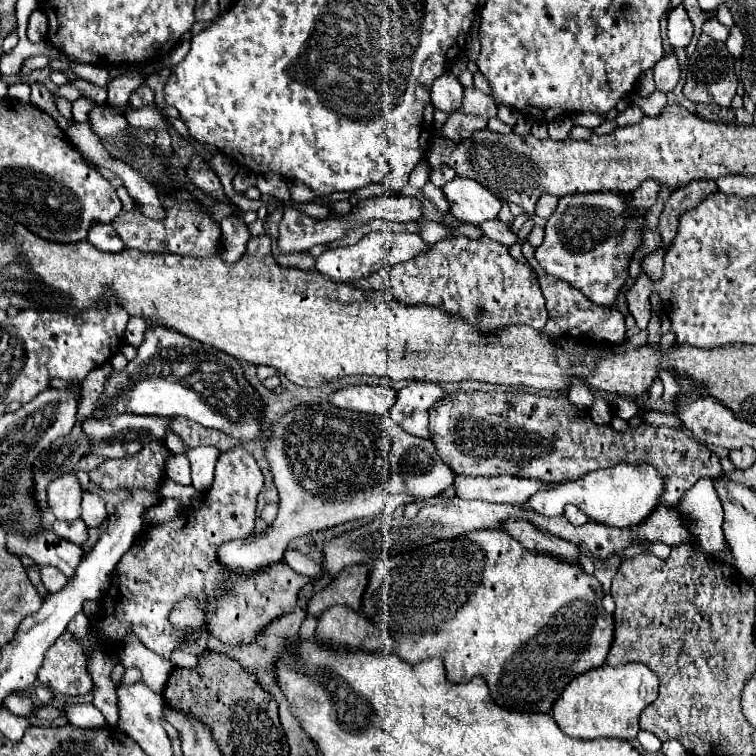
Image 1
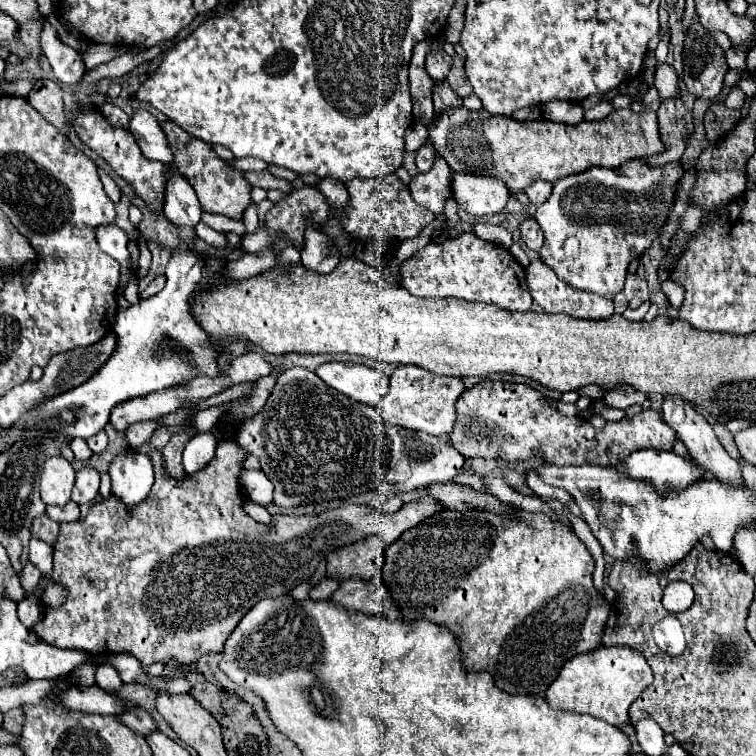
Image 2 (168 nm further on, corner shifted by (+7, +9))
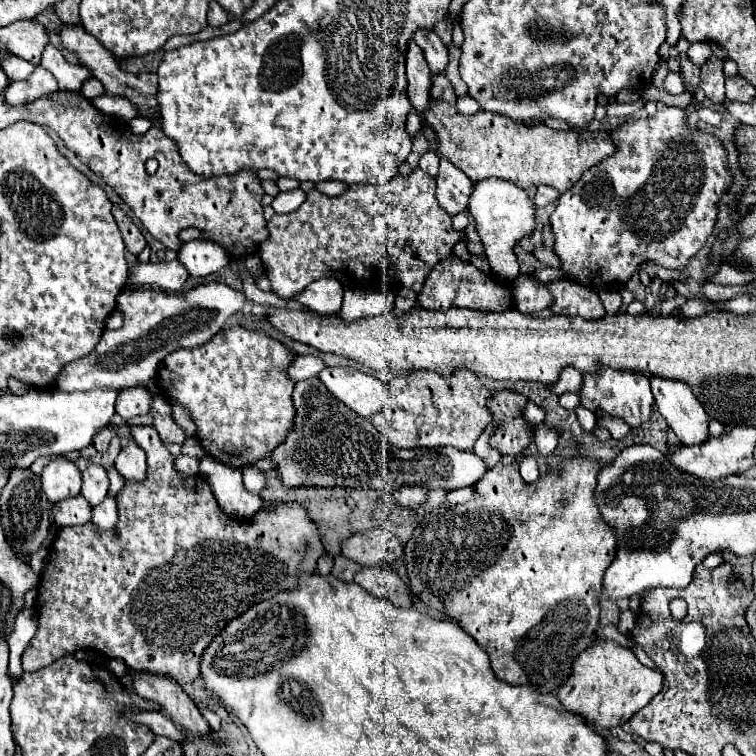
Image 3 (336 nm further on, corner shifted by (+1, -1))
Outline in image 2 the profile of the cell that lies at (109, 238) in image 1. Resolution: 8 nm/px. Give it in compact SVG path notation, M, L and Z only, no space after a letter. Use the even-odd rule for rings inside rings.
M109 224L105 228L97 228L97 242L101 244L101 250L105 250L111 258L115 258L119 262L121 268L121 280L119 280L119 308L127 308L129 302L123 298L123 290L129 284L129 280L133 278L133 264L131 264L131 254L127 250L127 234L115 226Z

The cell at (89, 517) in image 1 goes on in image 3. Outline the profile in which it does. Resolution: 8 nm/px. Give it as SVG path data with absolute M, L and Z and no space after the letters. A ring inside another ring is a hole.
M91 464L83 472L83 488L81 488L81 494L87 498L87 502L91 506L97 506L99 502L105 500L107 490L109 490L109 478L107 478L105 468Z

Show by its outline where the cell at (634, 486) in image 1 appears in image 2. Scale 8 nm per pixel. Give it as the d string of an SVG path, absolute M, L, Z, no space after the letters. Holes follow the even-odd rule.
M647 448L647 450L637 450L625 458L625 462L619 464L629 476L637 480L653 480L657 488L669 490L669 484L689 484L689 480L701 480L703 468L693 460L693 458L683 458L677 456L673 450L657 450L657 448Z

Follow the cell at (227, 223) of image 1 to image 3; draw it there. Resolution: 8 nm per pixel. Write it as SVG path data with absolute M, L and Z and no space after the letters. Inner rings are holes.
M323 278L307 286L303 294L295 294L295 298L289 298L301 306L307 306L319 314L333 314L341 310L343 300L343 286L341 282L333 278Z

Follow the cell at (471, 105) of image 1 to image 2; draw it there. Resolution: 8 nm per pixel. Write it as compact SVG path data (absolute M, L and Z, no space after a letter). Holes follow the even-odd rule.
M455 54L455 56L453 56L453 62L451 62L451 70L449 70L449 74L447 74L447 82L451 84L451 88L453 88L461 98L473 94L471 84L469 84L469 80L467 80L467 76L465 76L463 64L465 64L463 58L461 58L459 54Z

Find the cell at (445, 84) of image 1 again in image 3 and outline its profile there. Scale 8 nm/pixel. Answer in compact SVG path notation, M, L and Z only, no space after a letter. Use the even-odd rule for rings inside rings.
M417 30L413 38L425 54L425 60L433 74L443 74L449 62L449 52L443 46L441 38L433 30Z

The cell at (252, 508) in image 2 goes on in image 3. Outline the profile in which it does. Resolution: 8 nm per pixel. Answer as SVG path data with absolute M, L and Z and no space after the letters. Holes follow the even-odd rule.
M211 456L201 460L199 470L211 484L215 498L227 516L251 520L263 508L263 500L245 490L241 470L231 470L229 466L223 466L223 462L215 462Z

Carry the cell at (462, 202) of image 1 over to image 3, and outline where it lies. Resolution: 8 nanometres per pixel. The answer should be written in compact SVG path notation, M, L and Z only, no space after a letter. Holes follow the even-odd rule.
M487 178L473 186L469 198L469 212L477 224L477 234L485 246L485 256L489 260L490 271L497 274L497 282L505 284L520 275L520 266L513 252L513 246L535 228L535 206L527 198L527 194L517 188L513 182Z

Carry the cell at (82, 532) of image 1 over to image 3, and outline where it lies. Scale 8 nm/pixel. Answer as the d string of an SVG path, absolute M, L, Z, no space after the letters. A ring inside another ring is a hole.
M81 494L77 498L69 498L53 506L53 520L59 528L87 524L91 522L91 514L93 514L93 508Z

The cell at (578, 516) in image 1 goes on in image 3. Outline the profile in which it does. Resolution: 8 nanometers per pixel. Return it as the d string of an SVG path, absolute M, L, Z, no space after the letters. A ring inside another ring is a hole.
M537 424L535 426L535 446L537 446L541 458L547 458L555 450L557 436L559 436L557 430L549 428L547 424Z

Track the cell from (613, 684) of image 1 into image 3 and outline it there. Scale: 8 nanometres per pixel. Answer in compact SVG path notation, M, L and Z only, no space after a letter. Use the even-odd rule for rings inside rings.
M595 638L593 646L575 658L571 678L559 688L557 698L569 712L591 720L595 726L615 728L629 722L633 714L647 706L649 700L661 690L661 682L663 674L643 666L629 648L623 648L611 640Z

